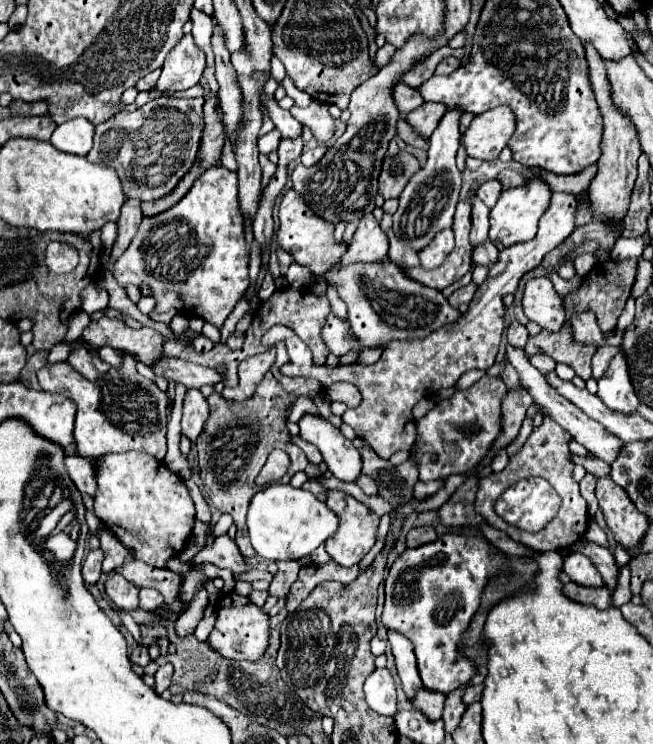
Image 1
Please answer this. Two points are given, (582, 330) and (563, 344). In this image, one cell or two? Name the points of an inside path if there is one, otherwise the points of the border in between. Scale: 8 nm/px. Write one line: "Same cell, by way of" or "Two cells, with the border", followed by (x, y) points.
Two cells, with the border (567, 322), (571, 326), (572, 338), (574, 338), (574, 340), (577, 343), (583, 345), (594, 345), (598, 348)

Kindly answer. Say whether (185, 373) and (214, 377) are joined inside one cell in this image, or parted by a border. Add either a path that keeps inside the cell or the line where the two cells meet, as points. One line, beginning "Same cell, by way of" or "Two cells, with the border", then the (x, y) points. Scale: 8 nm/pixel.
Same cell, by way of (187, 370)

